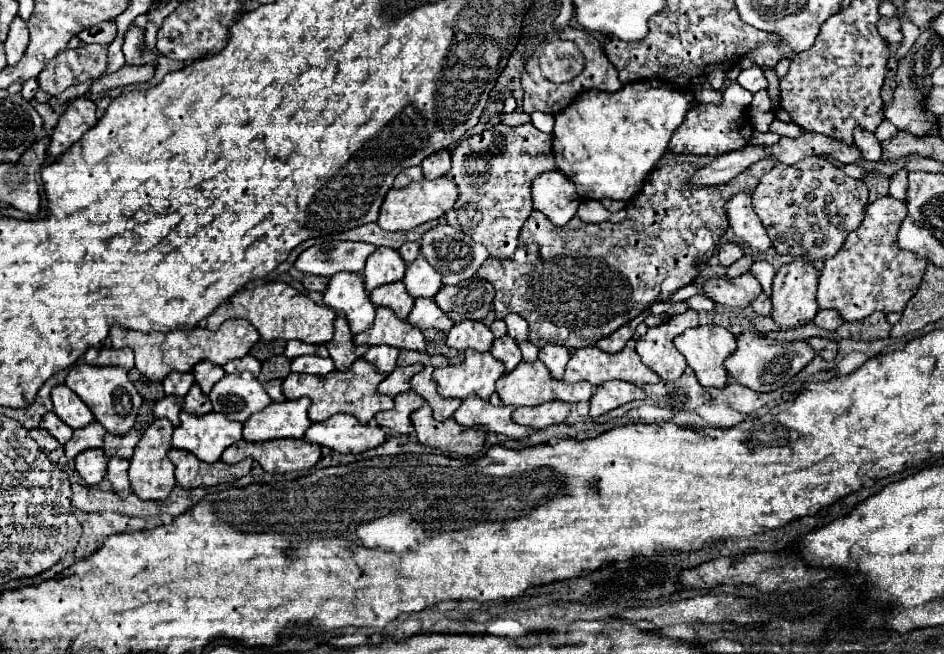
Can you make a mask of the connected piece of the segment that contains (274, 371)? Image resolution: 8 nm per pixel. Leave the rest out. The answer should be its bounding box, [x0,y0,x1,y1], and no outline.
[258,356,290,384]

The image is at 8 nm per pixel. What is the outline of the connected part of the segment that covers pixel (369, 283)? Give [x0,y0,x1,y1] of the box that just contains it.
[364,248,406,292]

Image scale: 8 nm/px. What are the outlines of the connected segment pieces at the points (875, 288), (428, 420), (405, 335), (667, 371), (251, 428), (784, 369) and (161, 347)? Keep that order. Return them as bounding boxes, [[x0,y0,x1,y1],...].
[[818,196,928,322],[412,404,486,456],[354,308,426,350],[636,310,700,380],[244,398,310,442],[726,332,814,392],[110,320,260,382]]

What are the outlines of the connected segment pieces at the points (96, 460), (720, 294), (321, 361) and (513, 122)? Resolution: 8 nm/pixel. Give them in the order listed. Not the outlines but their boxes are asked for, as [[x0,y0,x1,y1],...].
[[76,448,106,486],[704,272,762,308],[292,356,334,374],[502,112,530,126]]

